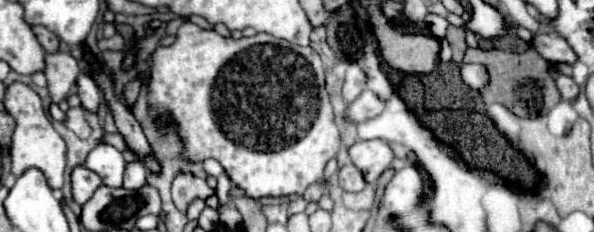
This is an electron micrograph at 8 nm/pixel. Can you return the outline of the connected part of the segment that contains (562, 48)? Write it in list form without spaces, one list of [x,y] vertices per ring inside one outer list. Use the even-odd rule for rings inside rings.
[[[536,33],[532,39],[532,49],[538,51],[546,61],[554,63],[574,63],[576,53],[570,49],[564,37],[560,35],[548,35],[548,33]]]

